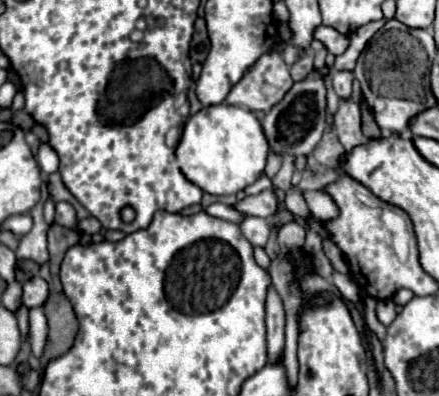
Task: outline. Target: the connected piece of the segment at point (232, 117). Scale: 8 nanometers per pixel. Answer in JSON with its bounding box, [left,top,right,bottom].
[175,104,269,196]

